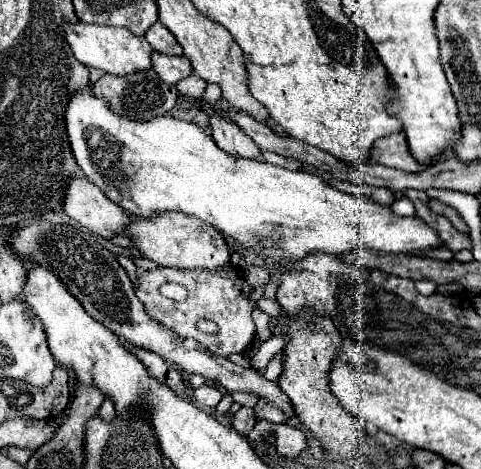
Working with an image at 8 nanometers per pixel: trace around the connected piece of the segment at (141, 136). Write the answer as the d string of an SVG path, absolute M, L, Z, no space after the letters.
M75 93L67 105L65 111L65 129L67 129L67 139L73 151L73 157L77 161L77 165L81 167L81 171L85 173L85 177L95 183L111 201L115 201L119 207L123 207L127 213L131 215L141 215L141 217L151 217L157 211L183 211L187 215L195 215L199 219L203 219L205 223L213 225L217 231L221 231L223 235L231 235L235 241L239 241L245 249L253 249L257 253L263 253L265 257L275 259L279 265L283 265L283 259L303 259L307 253L333 253L333 255L343 255L347 251L353 249L377 249L377 251L389 251L389 253L415 253L415 251L427 251L427 249L437 249L443 247L443 241L439 239L437 231L433 227L429 227L423 219L419 217L401 217L395 215L391 211L391 207L383 207L379 203L375 203L373 199L365 197L365 195L351 195L351 193L343 193L335 187L331 187L327 181L323 181L319 175L311 175L305 171L289 171L283 167L275 167L269 163L261 163L261 161L251 161L251 159L233 159L231 155L223 153L215 141L203 131L199 129L195 123L191 121L181 121L175 119L173 115L165 115L165 117L155 117L151 121L131 121L123 115L115 115L111 111L111 107L105 103L105 99L95 97L93 93Z

